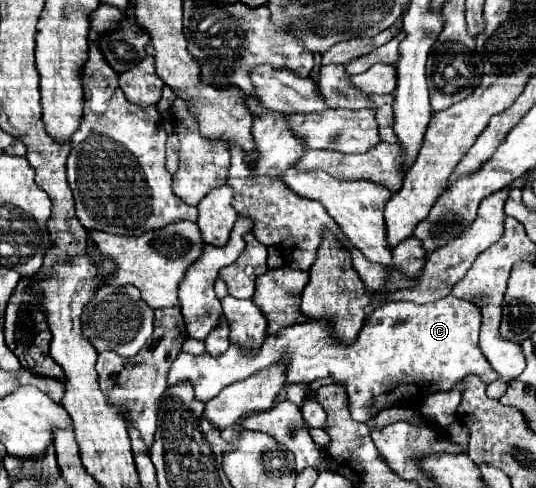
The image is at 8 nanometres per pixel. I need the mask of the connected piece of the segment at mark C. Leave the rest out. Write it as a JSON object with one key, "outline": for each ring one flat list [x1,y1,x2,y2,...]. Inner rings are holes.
{"outline":[[452,295,424,305,416,305,412,301,380,303,380,307,368,315,352,345,332,339,328,323,306,321,302,325,286,327,280,335,266,337,262,349,254,355,240,351,234,345,230,345,230,349,220,357,212,357,208,353,180,353,170,367,168,385,190,381,194,385,196,399,206,403,226,385,248,379,256,371,286,359,286,385,312,383,326,377,336,379,346,387,352,419,366,423,370,421,370,405,380,409,400,405,416,393,418,399,424,399,432,393,452,389,466,375,478,375,486,385,496,381,496,371,492,371,492,365,484,359,484,353,478,347,480,323,480,309,474,303]]}

